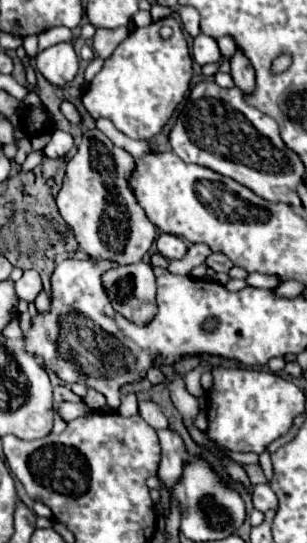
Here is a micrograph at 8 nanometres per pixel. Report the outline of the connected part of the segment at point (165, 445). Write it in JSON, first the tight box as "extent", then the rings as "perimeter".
{"extent":[157,429,185,493],"perimeter":[[[171,429],[157,431],[159,443],[161,443],[161,463],[157,469],[159,481],[167,487],[171,493],[175,483],[181,479],[183,473],[183,457],[185,457],[185,443],[179,437],[179,433]]]}

